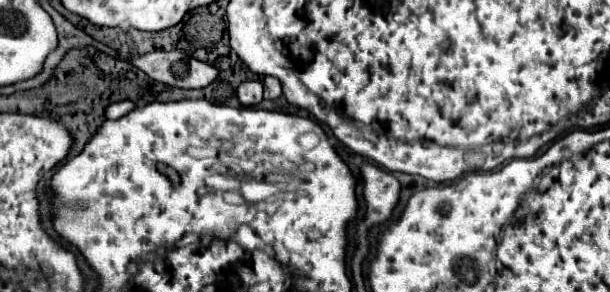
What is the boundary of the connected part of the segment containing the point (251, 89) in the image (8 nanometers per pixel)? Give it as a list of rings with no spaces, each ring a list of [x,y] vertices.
[[[244,81],[238,85],[236,95],[244,107],[254,107],[262,101],[262,83],[260,81]]]

